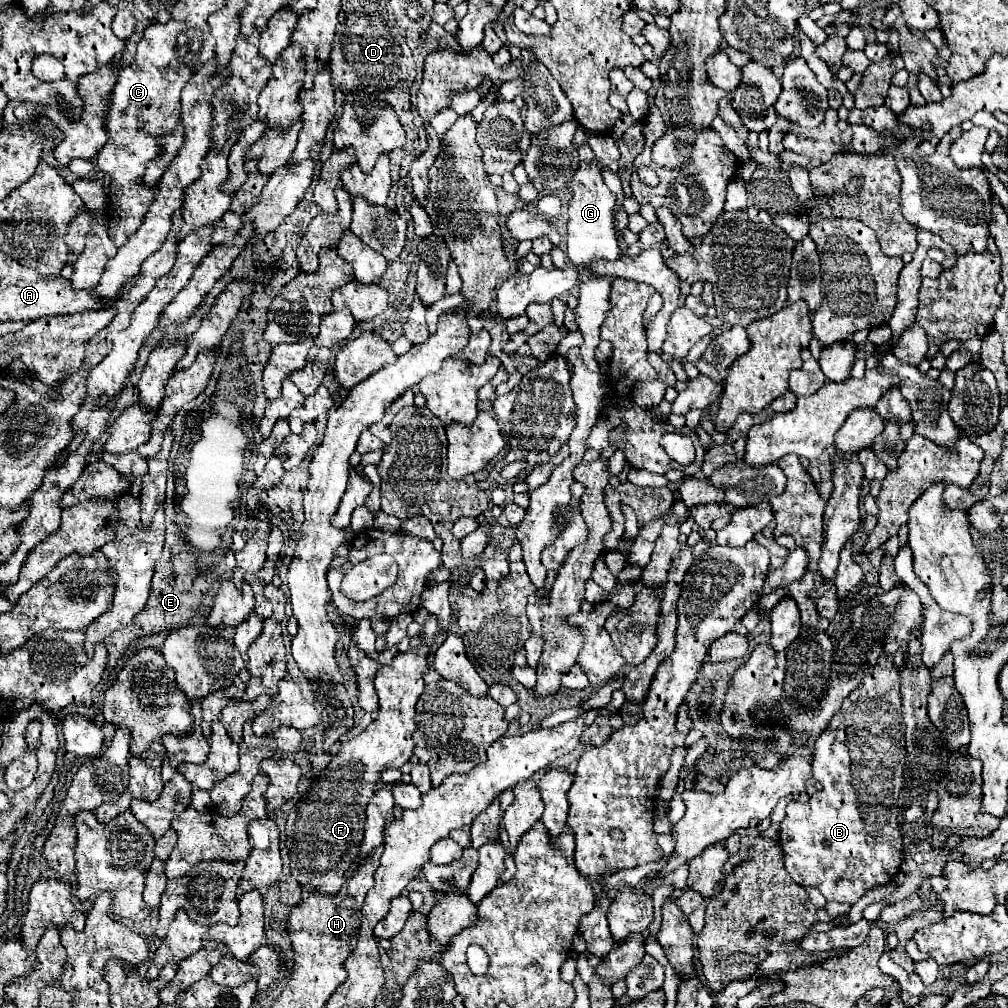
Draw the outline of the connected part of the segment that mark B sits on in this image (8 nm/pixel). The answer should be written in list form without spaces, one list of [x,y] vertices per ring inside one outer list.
[[[882,656],[878,664],[862,678],[862,686],[844,698],[840,710],[832,716],[828,728],[814,744],[812,772],[822,784],[822,790],[806,802],[792,800],[786,806],[778,842],[784,852],[784,866],[796,884],[816,886],[826,900],[852,906],[870,888],[892,882],[904,856],[904,842],[898,824],[898,798],[900,780],[904,782],[904,768],[906,724],[902,716],[900,678],[892,666],[892,658]]]

